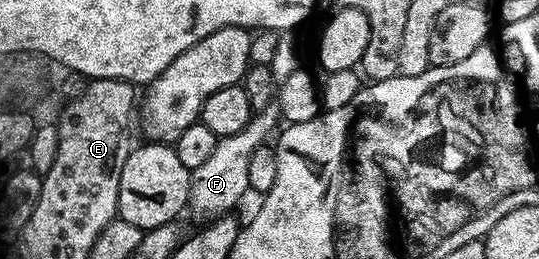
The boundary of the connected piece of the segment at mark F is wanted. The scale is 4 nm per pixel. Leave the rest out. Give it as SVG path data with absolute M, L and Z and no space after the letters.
M268 110L265 112L255 112L254 115L252 115L251 121L248 122L248 124L245 126L245 130L241 130L237 134L229 134L228 136L220 136L219 141L217 142L217 146L213 150L213 155L210 156L209 159L206 160L206 162L201 165L197 166L196 168L191 169L191 199L189 201L189 212L192 212L193 215L196 216L197 219L199 219L199 222L210 222L212 220L216 220L219 216L226 216L228 213L230 213L232 210L235 210L235 207L239 204L239 199L242 198L243 195L248 195L249 192L249 156L254 153L255 150L261 147L261 145L264 143L263 140L267 136L267 131L270 130L271 127L274 126L275 123L280 123L281 117L278 113L278 111L275 110Z

